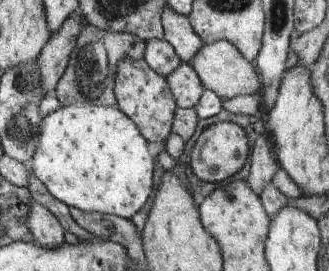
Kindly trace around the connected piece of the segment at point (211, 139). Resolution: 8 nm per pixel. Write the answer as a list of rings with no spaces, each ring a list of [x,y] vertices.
[[[219,121],[206,126],[197,138],[191,152],[191,168],[203,182],[223,182],[237,174],[249,156],[250,146],[242,126],[232,121]]]

